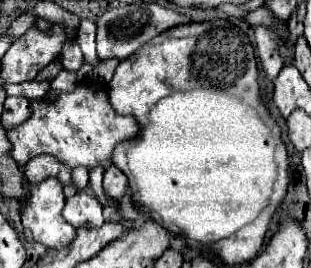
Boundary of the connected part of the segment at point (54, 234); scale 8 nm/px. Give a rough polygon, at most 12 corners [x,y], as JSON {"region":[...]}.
{"region":[[58,178],[28,184],[20,212],[36,242],[60,250],[76,228],[62,218]]}

